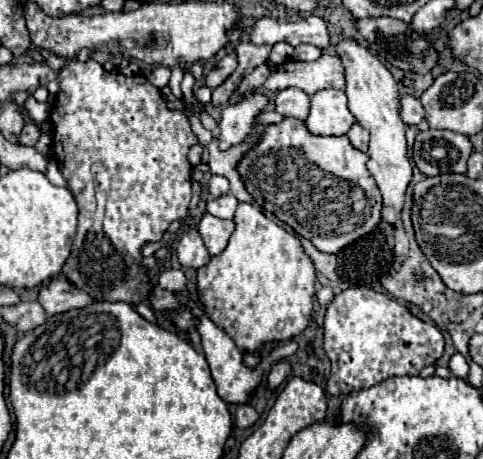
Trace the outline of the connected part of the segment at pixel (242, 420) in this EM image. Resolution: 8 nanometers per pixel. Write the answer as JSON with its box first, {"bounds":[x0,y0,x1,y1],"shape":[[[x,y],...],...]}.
{"bounds":[235,405,259,429],"shape":[[[239,405],[237,411],[235,411],[235,425],[241,427],[241,429],[251,427],[257,419],[259,419],[259,415],[251,405]]]}

